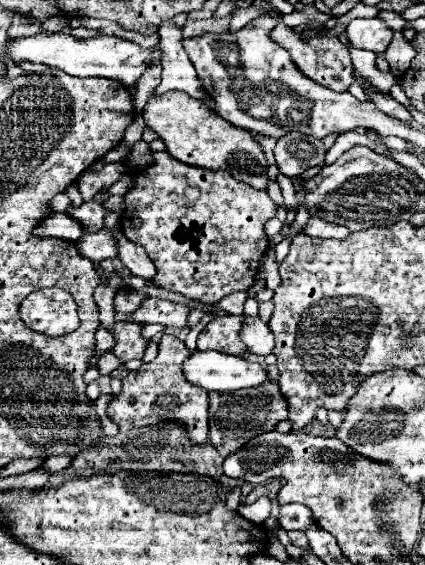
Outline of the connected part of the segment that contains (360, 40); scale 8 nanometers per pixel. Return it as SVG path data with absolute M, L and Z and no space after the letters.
M356 18L348 24L344 34L348 36L348 42L352 48L372 50L376 54L384 52L392 40L392 30L378 18L372 18L372 20Z

